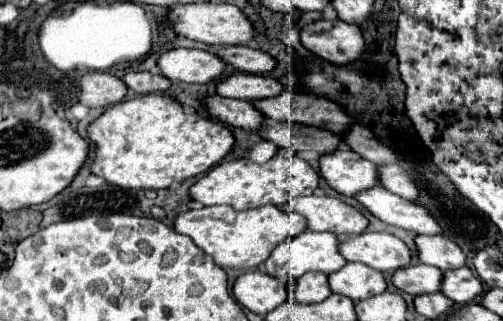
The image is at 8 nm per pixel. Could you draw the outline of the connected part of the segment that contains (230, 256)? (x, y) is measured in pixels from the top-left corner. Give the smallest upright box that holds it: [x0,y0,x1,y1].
[175,206,307,268]

